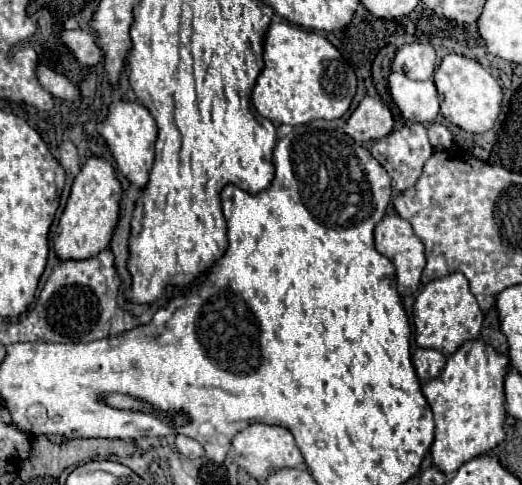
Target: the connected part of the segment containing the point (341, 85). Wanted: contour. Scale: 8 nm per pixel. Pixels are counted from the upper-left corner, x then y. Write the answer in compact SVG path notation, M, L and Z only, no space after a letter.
M271 23L263 59L265 67L253 87L253 105L259 115L295 127L315 119L339 119L349 111L355 97L355 73L323 35L291 23Z

